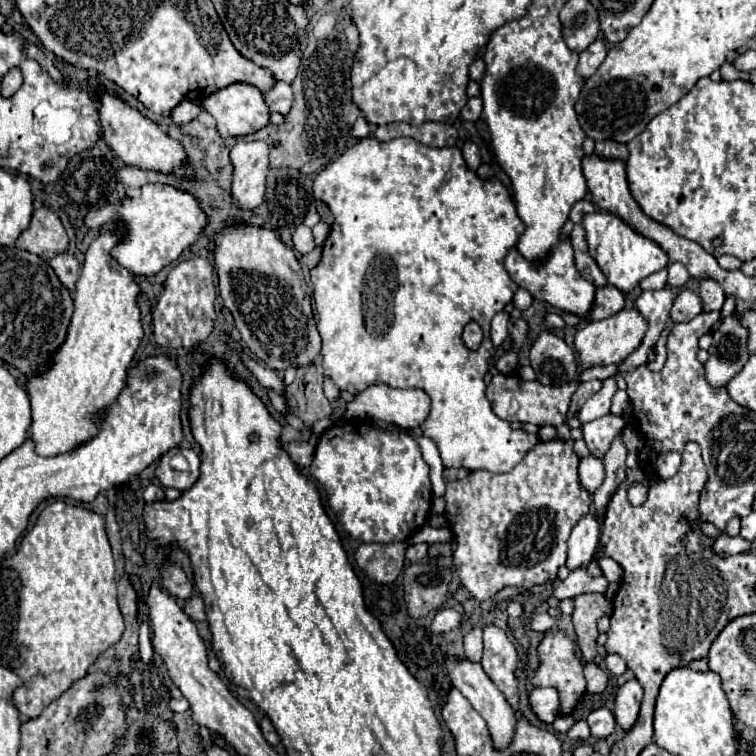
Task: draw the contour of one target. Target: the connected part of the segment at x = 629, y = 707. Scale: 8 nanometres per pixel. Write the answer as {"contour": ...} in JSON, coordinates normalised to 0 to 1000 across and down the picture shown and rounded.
{"contour":[[[829,899],[819,913],[813,923],[813,950],[816,958],[824,966],[832,966],[840,958],[840,950],[845,944],[845,934],[851,926],[851,910],[845,899]]]}

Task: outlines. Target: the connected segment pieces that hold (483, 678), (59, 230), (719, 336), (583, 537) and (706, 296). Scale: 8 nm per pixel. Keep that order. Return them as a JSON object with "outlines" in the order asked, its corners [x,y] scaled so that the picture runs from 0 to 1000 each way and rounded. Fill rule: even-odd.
{"outlines":[[[[599,870],[591,873],[591,886],[594,886],[594,894],[599,899],[599,907],[623,929],[623,934],[642,950],[644,960],[647,960],[647,971],[649,971],[649,979],[652,979],[652,989],[657,995],[668,992],[676,987],[679,981],[679,974],[681,974],[681,960],[684,960],[684,952],[681,952],[681,939],[676,937],[676,931],[671,929],[668,918],[647,899],[647,894],[639,889],[636,878],[628,878],[628,876],[620,876],[620,873],[604,873],[599,876]]],[[[46,275],[38,302],[25,312],[22,328],[49,336],[57,344],[70,341],[73,336],[86,333],[91,315],[78,286],[67,275]]],[[[975,413],[962,418],[951,437],[943,439],[943,455],[938,460],[940,471],[933,481],[940,511],[962,511],[962,505],[983,487],[991,474],[988,447],[991,437],[983,431]]],[[[787,677],[774,680],[763,690],[763,696],[758,698],[758,704],[753,709],[753,730],[750,730],[753,754],[769,751],[784,741],[787,730],[792,728],[795,701],[798,701],[798,688]]],[[[927,368],[925,370],[925,392],[930,394],[930,407],[935,410],[954,410],[956,399],[959,399],[959,386],[954,381],[954,376],[943,368]]]]}

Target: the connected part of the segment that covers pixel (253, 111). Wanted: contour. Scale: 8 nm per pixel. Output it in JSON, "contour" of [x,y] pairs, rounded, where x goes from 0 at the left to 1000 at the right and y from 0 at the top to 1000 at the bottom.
{"contour":[[[306,111],[269,132],[271,146],[284,156],[295,183],[324,180],[356,161],[356,143],[348,124],[332,111]]]}

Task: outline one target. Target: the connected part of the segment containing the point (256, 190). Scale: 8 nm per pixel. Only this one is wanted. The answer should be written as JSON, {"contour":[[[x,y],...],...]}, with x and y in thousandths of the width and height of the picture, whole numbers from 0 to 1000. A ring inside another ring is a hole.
{"contour":[[[351,185],[313,188],[306,196],[308,262],[316,275],[340,275],[348,267],[356,228],[356,193]]]}

